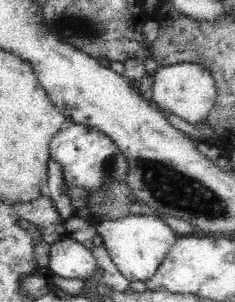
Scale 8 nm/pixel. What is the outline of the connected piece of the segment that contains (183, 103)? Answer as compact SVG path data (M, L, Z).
M180 62L169 66L159 66L152 83L153 100L160 107L179 115L189 123L196 125L205 120L216 100L215 80L210 70L190 62Z

